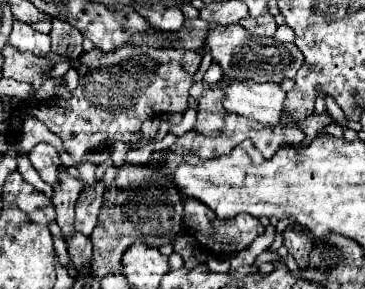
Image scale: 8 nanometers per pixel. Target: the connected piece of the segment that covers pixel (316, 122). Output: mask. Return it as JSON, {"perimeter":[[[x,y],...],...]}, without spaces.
{"perimeter":[[[313,114],[311,118],[307,118],[304,122],[298,123],[305,134],[305,138],[303,138],[303,141],[299,145],[309,145],[317,134],[319,134],[319,130],[325,128],[329,122],[333,122],[333,118],[329,114]]]}

